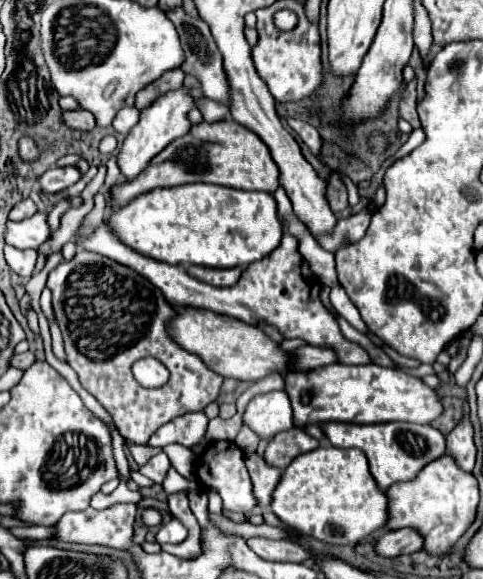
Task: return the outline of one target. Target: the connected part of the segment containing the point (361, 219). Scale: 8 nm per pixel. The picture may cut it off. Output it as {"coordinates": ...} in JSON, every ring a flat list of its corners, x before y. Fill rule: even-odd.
{"coordinates":[[363,209,359,213,353,213,347,219,339,219,333,235,317,237,317,241,321,243,323,249,327,249,331,253,335,253,339,249,345,249,345,247,357,243,359,239,363,239,363,235,369,227,369,219,371,219,371,213,367,209]]}

